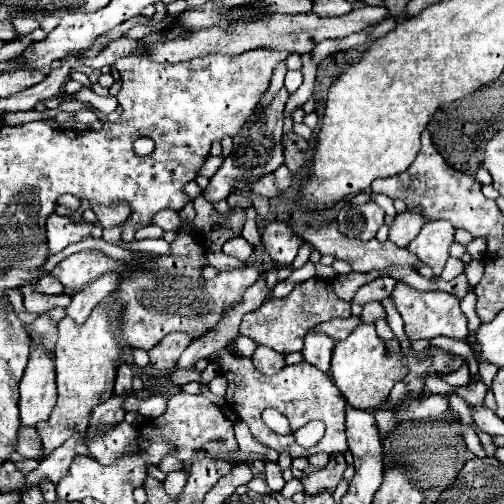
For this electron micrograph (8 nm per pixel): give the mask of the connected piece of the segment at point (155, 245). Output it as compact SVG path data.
M163 238L159 240L133 240L133 242L123 242L121 244L123 248L127 250L139 250L139 252L149 252L149 254L155 254L155 256L167 256L171 252L171 246L169 242L165 242Z

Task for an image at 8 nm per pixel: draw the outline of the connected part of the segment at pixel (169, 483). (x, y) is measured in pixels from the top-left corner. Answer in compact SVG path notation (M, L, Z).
M175 470L175 472L169 472L167 478L165 478L165 490L169 496L179 496L183 484L187 480L187 472L185 470Z

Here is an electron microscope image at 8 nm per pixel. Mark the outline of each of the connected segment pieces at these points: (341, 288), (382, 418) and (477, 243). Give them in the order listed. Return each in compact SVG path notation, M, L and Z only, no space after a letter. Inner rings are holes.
M351 272L351 274L345 274L345 276L337 276L333 280L333 288L339 296L347 296L347 302L353 298L353 294L367 282L375 280L377 276L381 276L381 272Z
M377 410L375 412L375 420L377 420L377 426L379 426L379 432L385 434L389 432L391 428L395 428L399 422L393 418L393 412L391 410Z
M475 238L475 240L471 240L471 242L467 244L467 252L469 252L469 256L481 260L483 254L485 254L485 250L487 250L485 244L487 244L487 242L483 242L483 238Z

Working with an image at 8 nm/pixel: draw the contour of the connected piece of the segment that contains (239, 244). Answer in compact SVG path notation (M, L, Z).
M237 236L237 238L231 238L231 240L227 240L227 242L223 244L223 252L225 252L227 256L235 256L235 258L239 258L241 262L245 262L245 260L253 254L253 246L251 246L245 238Z

